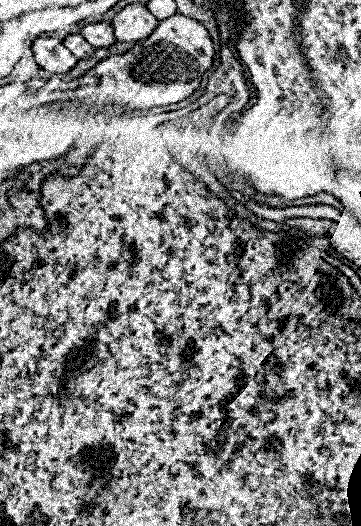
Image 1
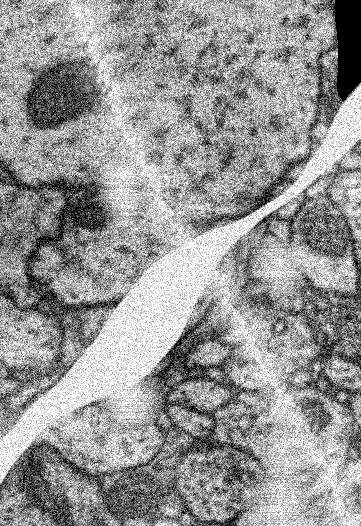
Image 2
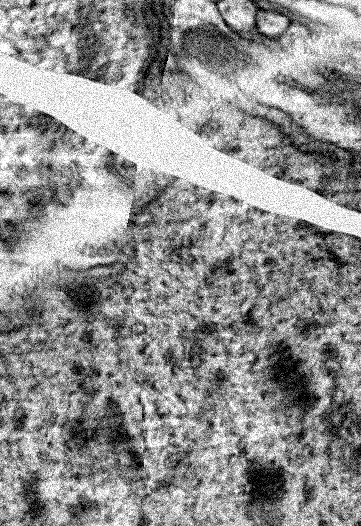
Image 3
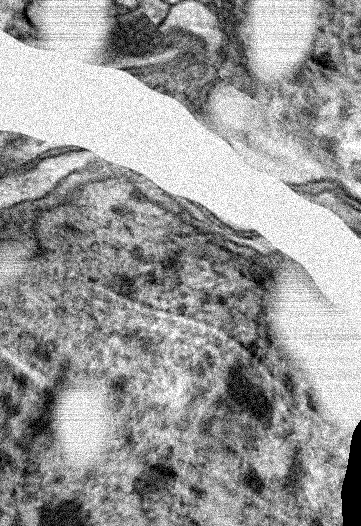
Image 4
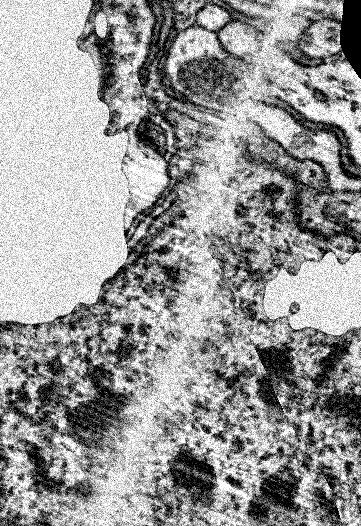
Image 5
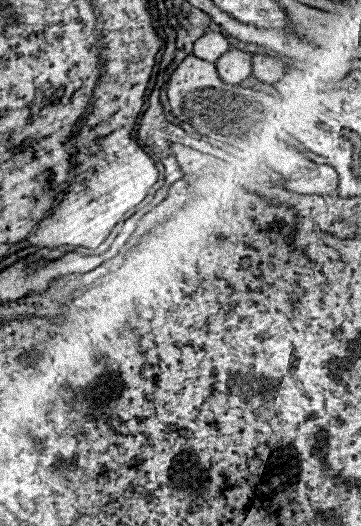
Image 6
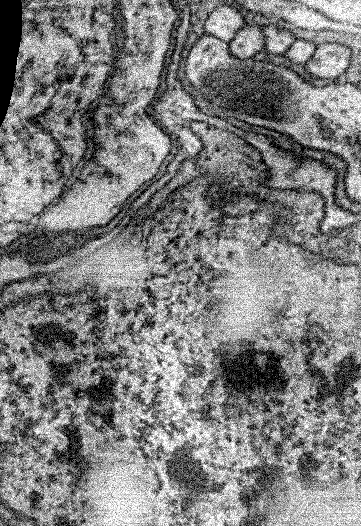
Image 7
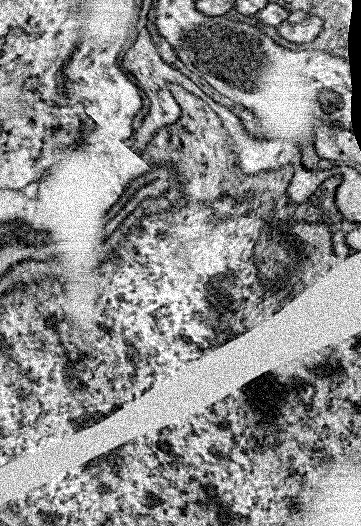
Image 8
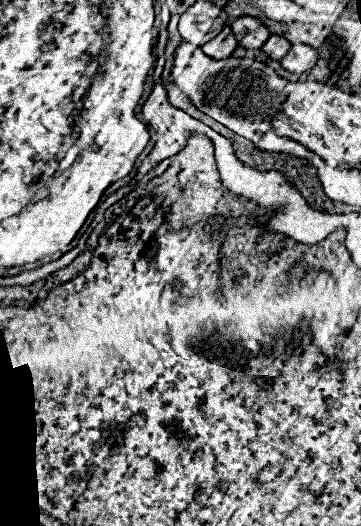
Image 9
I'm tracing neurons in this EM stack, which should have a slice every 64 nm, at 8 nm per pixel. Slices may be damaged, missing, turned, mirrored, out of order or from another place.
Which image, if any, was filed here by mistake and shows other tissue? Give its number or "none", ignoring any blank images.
2

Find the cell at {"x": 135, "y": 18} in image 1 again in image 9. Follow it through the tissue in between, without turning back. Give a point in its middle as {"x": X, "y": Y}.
{"x": 221, "y": 48}

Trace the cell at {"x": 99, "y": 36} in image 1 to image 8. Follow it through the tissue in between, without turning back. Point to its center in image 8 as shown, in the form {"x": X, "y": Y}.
{"x": 248, "y": 0}

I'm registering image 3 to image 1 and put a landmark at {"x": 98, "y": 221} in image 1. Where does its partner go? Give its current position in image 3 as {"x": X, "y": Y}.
{"x": 267, "y": 225}

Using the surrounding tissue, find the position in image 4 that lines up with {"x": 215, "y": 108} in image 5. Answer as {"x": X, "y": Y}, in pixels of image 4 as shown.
{"x": 151, "y": 62}

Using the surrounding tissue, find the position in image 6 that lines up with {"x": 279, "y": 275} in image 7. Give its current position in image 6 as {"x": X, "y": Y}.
{"x": 282, "y": 281}

